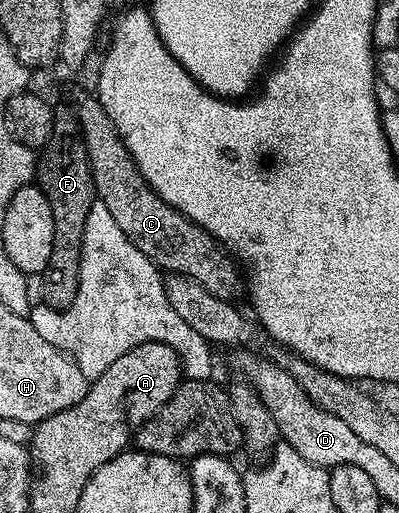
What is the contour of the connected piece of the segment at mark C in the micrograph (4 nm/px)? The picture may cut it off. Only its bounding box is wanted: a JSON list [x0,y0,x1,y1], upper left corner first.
[77,92,241,300]

